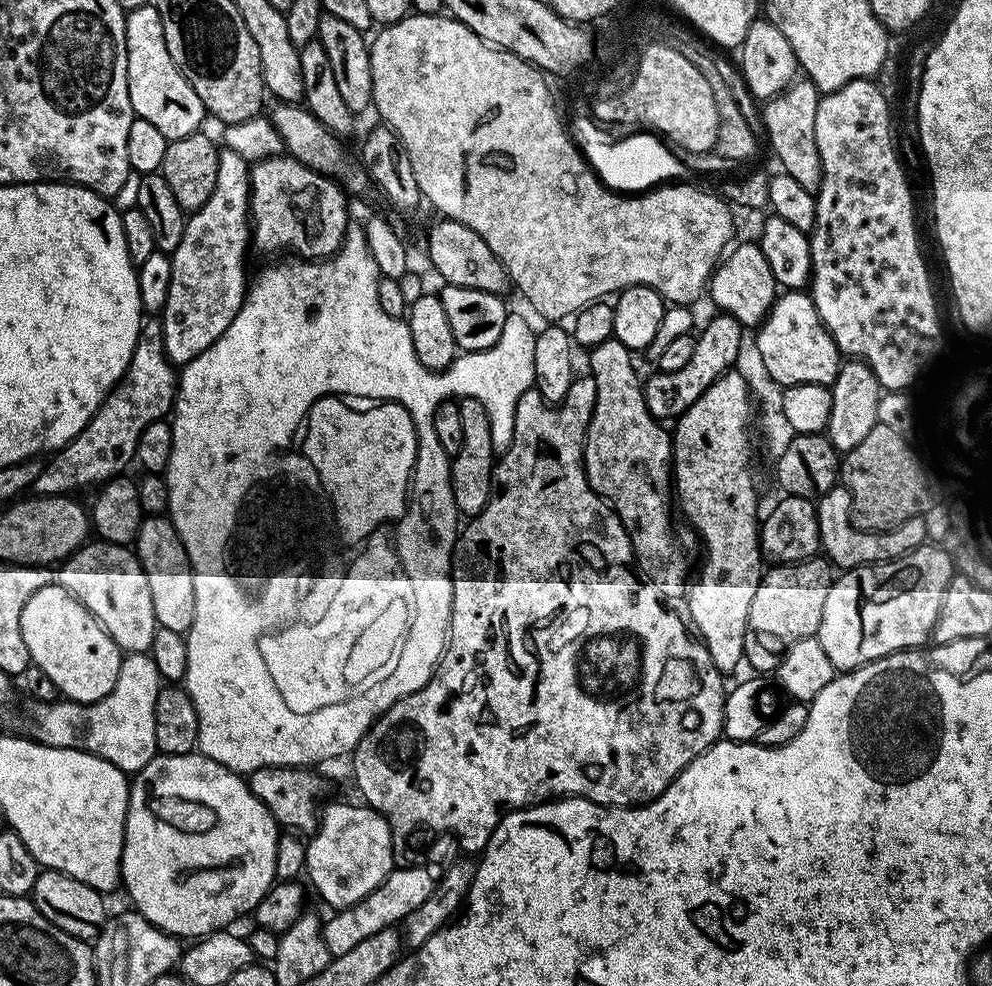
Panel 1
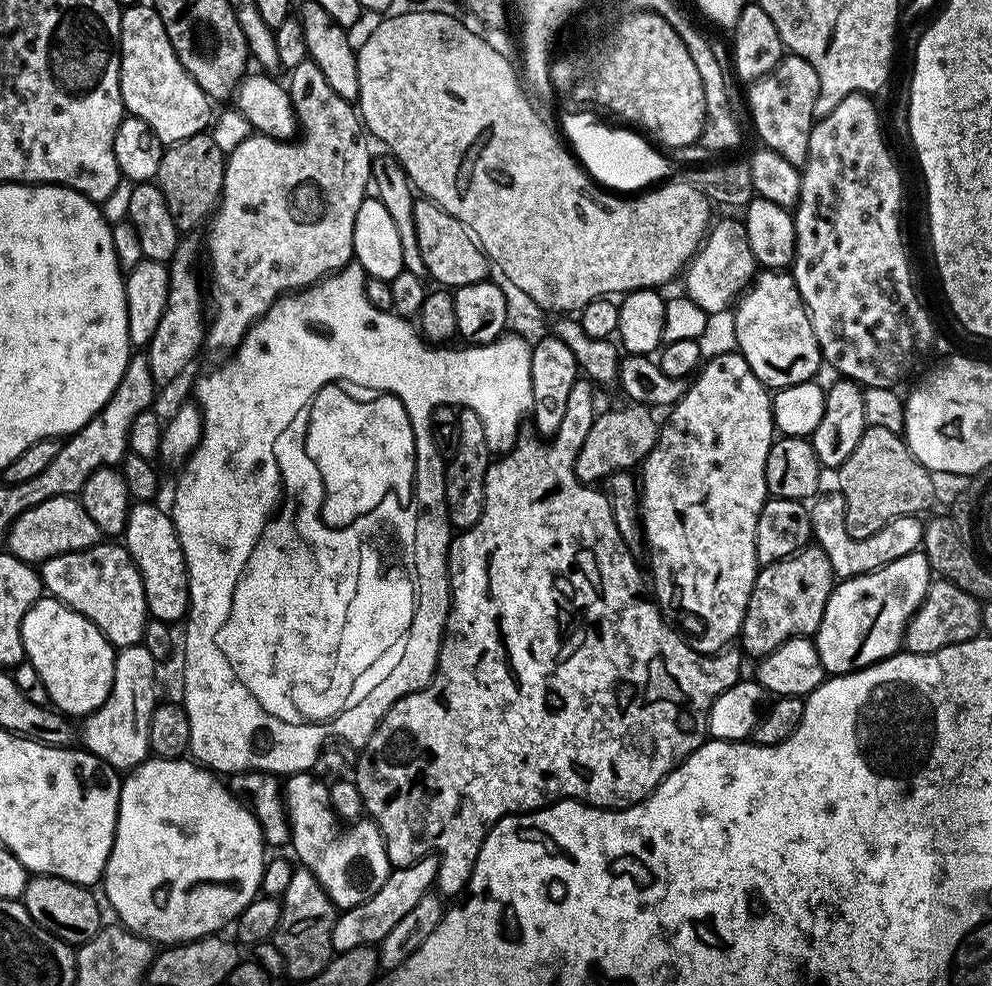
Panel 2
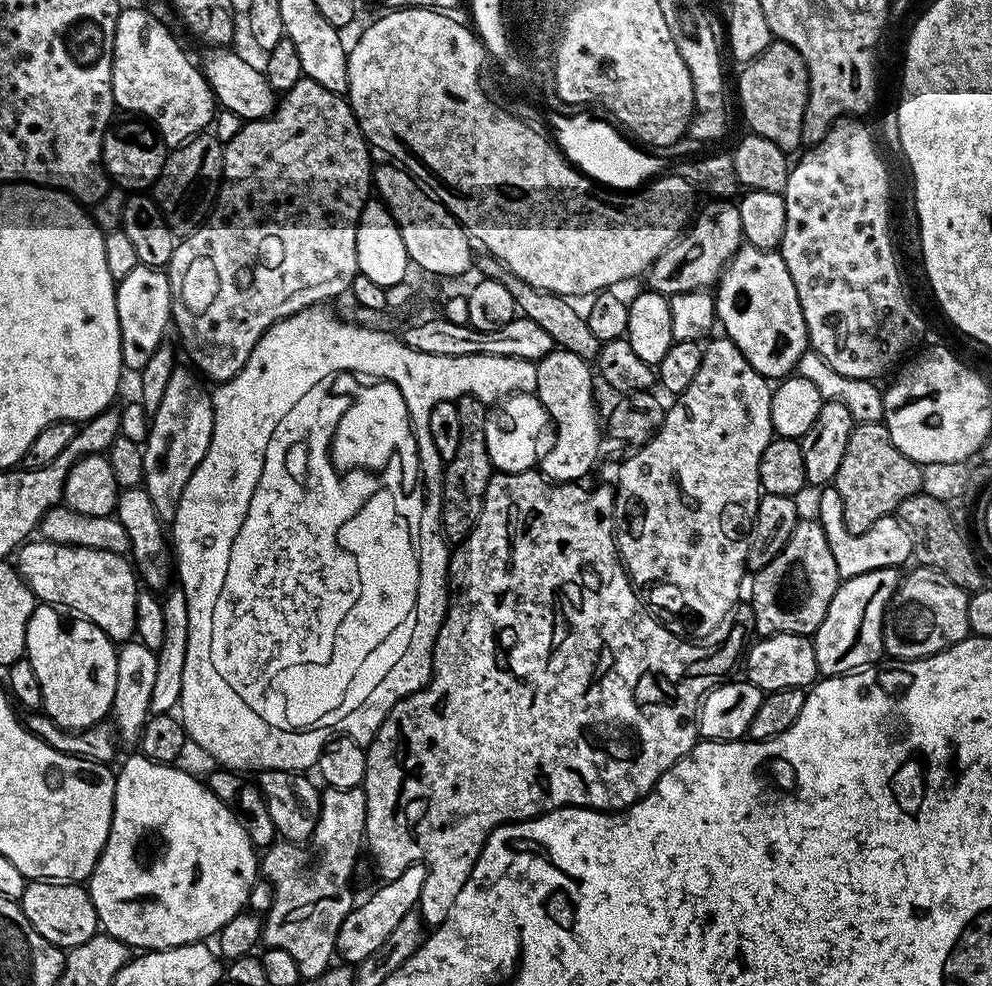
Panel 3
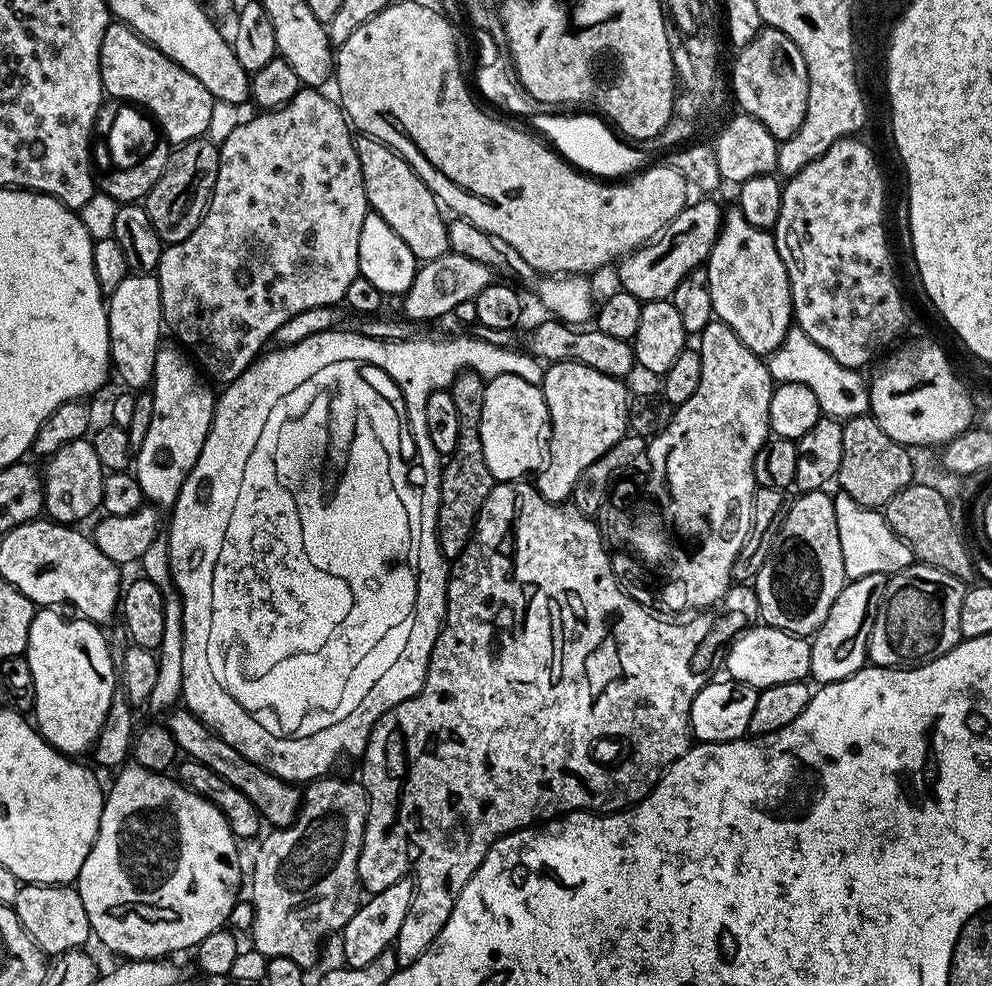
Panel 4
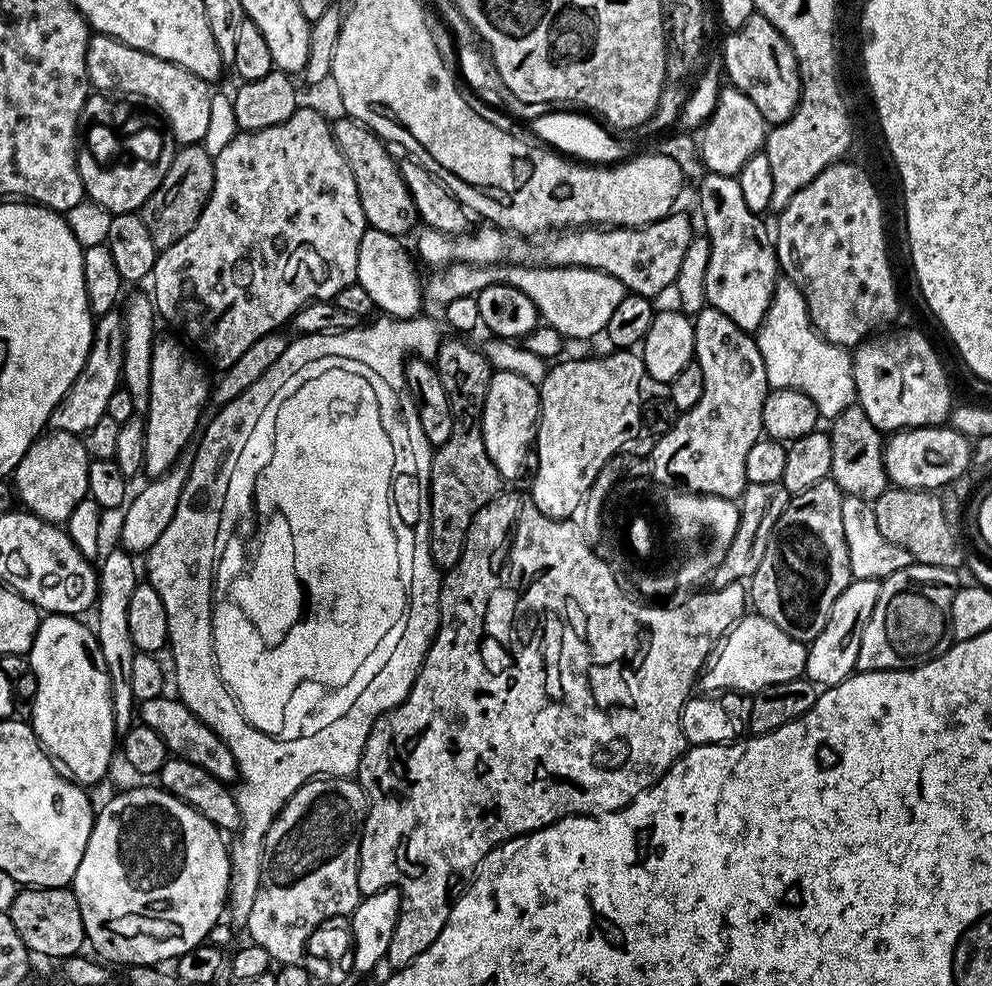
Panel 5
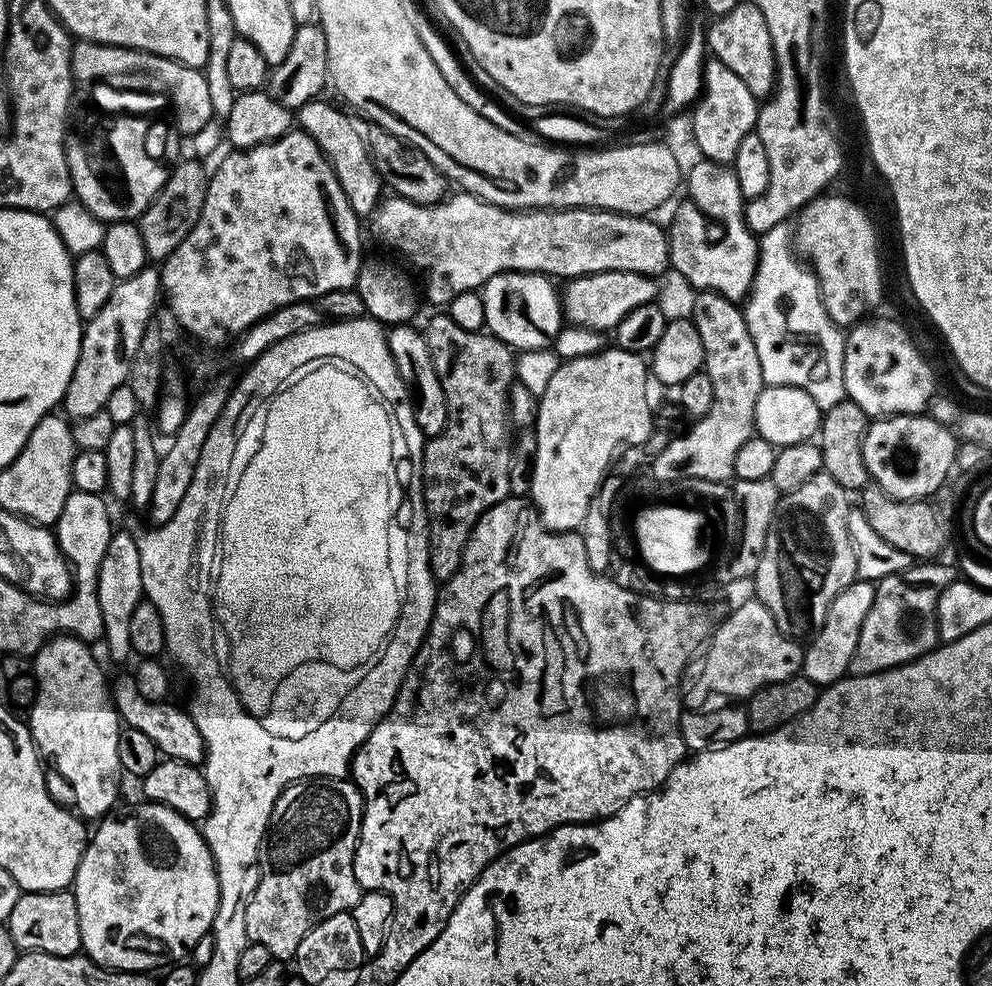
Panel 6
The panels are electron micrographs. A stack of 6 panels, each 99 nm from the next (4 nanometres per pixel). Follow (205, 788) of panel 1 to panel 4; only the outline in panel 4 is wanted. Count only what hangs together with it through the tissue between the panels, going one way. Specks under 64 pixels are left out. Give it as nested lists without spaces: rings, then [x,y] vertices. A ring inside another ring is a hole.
[[[135,762],[119,769],[115,773],[116,781],[112,789],[107,789],[104,798],[104,809],[100,819],[100,833],[90,850],[86,854],[86,862],[82,862],[82,870],[77,874],[74,887],[82,898],[82,906],[86,906],[86,918],[90,918],[92,935],[101,940],[112,952],[117,952],[120,958],[129,960],[158,960],[171,957],[171,952],[184,952],[195,949],[196,945],[214,930],[225,927],[232,907],[236,905],[240,892],[240,852],[236,836],[230,830],[226,818],[208,800],[194,794],[189,788],[184,787],[179,780],[163,772],[151,772]]]

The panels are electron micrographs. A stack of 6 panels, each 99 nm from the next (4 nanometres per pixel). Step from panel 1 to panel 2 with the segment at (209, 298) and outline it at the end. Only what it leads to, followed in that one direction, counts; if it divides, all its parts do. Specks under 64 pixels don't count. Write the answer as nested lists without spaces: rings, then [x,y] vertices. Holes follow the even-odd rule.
[[[196,238],[181,239],[176,253],[168,264],[168,301],[162,314],[162,322],[158,322],[158,330],[154,330],[154,338],[148,344],[146,355],[150,362],[150,374],[157,386],[164,386],[175,376],[184,372],[184,367],[196,356],[196,351],[204,348],[206,331],[206,300],[200,297],[200,284],[196,281],[196,251],[201,251],[202,244]]]

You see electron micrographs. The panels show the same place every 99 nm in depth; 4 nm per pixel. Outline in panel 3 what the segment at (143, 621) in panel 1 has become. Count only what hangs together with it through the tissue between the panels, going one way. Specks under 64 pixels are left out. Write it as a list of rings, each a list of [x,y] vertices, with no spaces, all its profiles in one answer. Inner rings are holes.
[[[32,538],[20,545],[14,556],[14,567],[21,578],[26,581],[28,588],[36,595],[37,601],[59,606],[61,609],[73,608],[77,617],[88,620],[94,626],[101,628],[113,642],[128,642],[136,635],[136,594],[138,591],[138,573],[130,563],[127,555],[118,552],[107,552],[106,550],[94,550],[93,548],[79,548],[73,544],[55,544],[43,538]]]

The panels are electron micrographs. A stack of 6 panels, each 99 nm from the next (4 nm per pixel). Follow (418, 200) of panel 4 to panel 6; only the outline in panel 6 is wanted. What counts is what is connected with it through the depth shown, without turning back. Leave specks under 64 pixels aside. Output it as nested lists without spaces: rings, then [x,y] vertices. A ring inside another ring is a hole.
[[[324,98],[311,100],[298,110],[298,128],[299,131],[310,134],[310,138],[314,138],[314,142],[318,142],[322,154],[330,162],[330,166],[346,194],[346,202],[350,202],[356,215],[368,218],[376,211],[376,205],[382,199],[382,193],[380,193],[382,177],[376,171],[363,135],[352,129],[352,124],[348,121],[347,116],[349,113],[344,112],[339,112],[334,105],[327,104]]]

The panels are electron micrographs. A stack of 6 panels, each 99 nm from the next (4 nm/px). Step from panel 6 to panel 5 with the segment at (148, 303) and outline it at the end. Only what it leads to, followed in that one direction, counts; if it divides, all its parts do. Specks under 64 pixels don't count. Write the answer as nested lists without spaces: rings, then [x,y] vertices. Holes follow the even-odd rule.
[[[119,311],[107,312],[95,321],[92,329],[92,348],[76,381],[66,390],[64,397],[52,411],[51,427],[57,432],[69,432],[83,437],[90,426],[95,426],[108,415],[110,394],[122,384],[122,358],[124,357],[124,322]]]

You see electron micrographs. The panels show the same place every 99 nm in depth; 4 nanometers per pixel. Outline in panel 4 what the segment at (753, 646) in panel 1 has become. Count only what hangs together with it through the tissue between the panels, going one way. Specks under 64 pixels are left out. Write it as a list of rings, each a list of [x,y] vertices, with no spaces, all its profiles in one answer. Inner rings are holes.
[[[824,490],[801,492],[789,503],[780,535],[754,581],[760,620],[769,628],[777,628],[795,636],[811,637],[820,629],[822,622],[826,622],[826,614],[830,614],[830,606],[834,606],[845,583],[842,542],[838,542],[838,518],[834,518],[832,496]]]

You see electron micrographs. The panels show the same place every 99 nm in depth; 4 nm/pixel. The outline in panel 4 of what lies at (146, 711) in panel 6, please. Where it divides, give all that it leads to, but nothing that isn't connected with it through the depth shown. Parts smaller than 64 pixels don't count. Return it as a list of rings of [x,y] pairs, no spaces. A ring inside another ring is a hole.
[[[180,706],[169,711],[166,723],[170,734],[174,734],[174,742],[177,749],[187,759],[196,760],[202,766],[210,766],[218,778],[226,778],[230,786],[242,790],[254,802],[254,806],[260,811],[261,821],[272,828],[285,828],[296,821],[296,815],[300,813],[302,803],[302,792],[295,783],[278,778],[273,772],[267,772],[262,766],[250,762],[230,742],[226,742],[221,736],[209,732],[208,727],[193,712]]]

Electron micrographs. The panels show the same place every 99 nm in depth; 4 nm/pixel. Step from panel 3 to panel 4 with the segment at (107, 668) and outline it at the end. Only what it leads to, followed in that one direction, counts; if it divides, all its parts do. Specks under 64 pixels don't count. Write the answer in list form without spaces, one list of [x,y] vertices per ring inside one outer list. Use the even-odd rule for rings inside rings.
[[[44,606],[33,615],[30,622],[30,638],[28,639],[27,657],[30,662],[30,674],[34,674],[34,694],[36,707],[34,709],[35,727],[41,736],[52,747],[76,758],[95,745],[100,737],[102,726],[108,717],[112,697],[118,692],[118,668],[112,664],[112,652],[108,649],[108,640],[103,636],[101,625],[92,620],[75,618],[76,620],[63,620],[57,609]]]

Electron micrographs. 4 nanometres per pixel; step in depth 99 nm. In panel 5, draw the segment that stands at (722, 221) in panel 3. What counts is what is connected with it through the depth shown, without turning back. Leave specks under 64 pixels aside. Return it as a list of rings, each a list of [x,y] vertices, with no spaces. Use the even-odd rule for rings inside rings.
[[[681,210],[673,211],[671,214],[666,215],[662,217],[661,220],[655,220],[652,224],[646,224],[642,228],[614,228],[611,226],[585,226],[582,228],[577,228],[575,230],[568,230],[565,231],[563,234],[556,234],[553,235],[551,238],[553,240],[548,240],[545,242],[545,244],[540,244],[537,246],[536,249],[532,249],[527,239],[521,238],[519,235],[516,234],[509,234],[504,231],[502,228],[498,228],[495,226],[480,226],[484,228],[480,228],[475,232],[475,230],[469,231],[467,234],[463,236],[457,236],[455,239],[451,236],[447,236],[446,234],[442,234],[438,230],[434,230],[430,227],[425,227],[423,229],[424,233],[421,234],[420,237],[416,240],[416,248],[415,251],[418,253],[420,251],[419,259],[423,261],[425,260],[428,264],[436,264],[432,266],[443,266],[446,264],[451,264],[453,261],[456,262],[463,262],[465,264],[503,264],[505,262],[532,262],[536,261],[540,264],[551,264],[553,268],[593,268],[594,270],[598,270],[599,272],[605,272],[606,274],[610,274],[614,278],[618,278],[622,282],[622,286],[625,290],[627,290],[629,293],[635,294],[637,296],[647,296],[649,298],[656,298],[656,295],[659,294],[659,292],[664,292],[673,287],[675,285],[676,279],[678,278],[678,270],[682,266],[682,258],[686,258],[686,250],[690,247],[692,244],[692,241],[694,239],[694,231],[692,232],[692,220],[690,217],[687,216],[686,213],[680,212]]]

